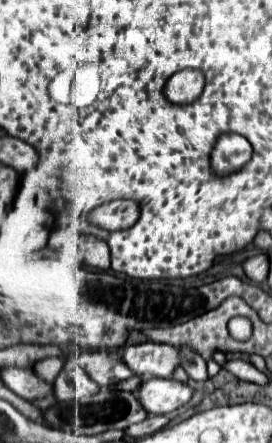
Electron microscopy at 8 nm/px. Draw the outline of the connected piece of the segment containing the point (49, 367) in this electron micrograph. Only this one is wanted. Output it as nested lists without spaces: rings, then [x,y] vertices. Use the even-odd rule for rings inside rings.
[[[48,357],[48,359],[42,359],[34,365],[34,371],[38,371],[38,377],[42,377],[44,381],[54,381],[58,377],[58,373],[62,371],[62,365],[64,361],[58,359],[58,357]]]

